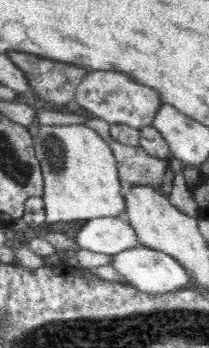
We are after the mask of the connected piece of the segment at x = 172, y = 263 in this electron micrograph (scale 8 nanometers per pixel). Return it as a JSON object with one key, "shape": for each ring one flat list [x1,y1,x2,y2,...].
{"shape":[[143,245,111,256,114,259,111,266,118,271,120,276,126,279,124,284,128,284,140,292,157,295,184,288,192,282,192,273,186,270,171,255,152,250,152,248,146,248]]}

